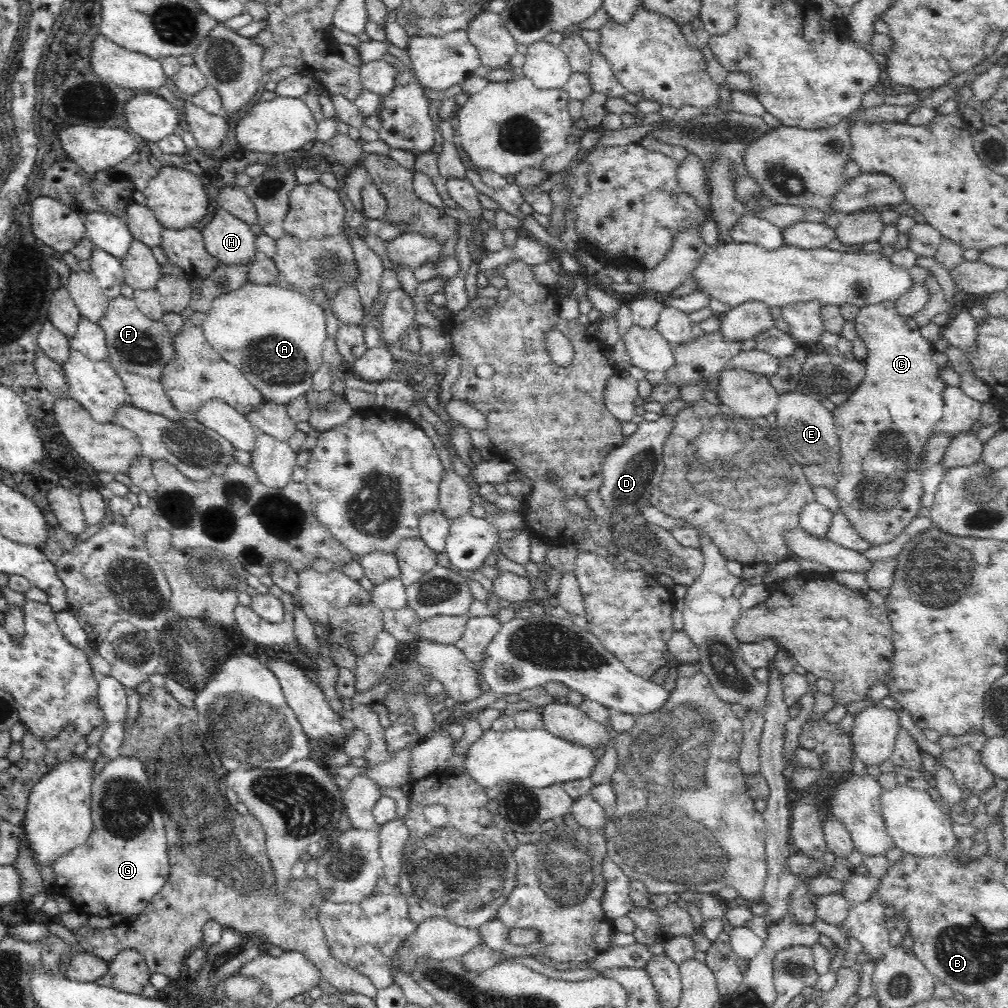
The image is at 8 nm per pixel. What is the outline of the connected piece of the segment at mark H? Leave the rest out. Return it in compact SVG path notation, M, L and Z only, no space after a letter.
M220 206L202 234L205 249L219 260L220 265L240 266L256 258L257 235L243 220Z

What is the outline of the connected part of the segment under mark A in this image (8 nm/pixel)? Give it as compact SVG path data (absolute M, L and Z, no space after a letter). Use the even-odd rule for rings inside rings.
M246 282L234 292L216 297L203 322L212 348L237 366L248 381L275 404L288 405L311 390L314 372L323 364L327 322L324 309L312 297L284 284Z

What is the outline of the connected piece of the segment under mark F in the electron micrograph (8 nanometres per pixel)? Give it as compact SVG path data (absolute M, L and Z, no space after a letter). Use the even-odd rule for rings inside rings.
M120 295L109 300L106 316L98 323L104 329L110 362L117 372L134 372L160 381L164 366L174 358L174 336L162 320L148 318L134 299Z

